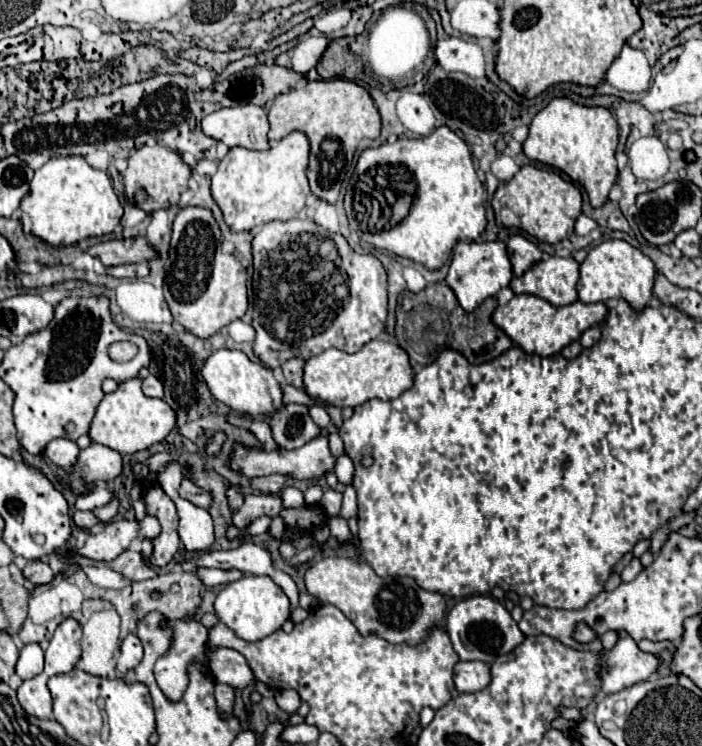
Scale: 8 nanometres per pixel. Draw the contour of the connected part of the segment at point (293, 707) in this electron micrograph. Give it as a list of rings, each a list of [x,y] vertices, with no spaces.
[[[281,690],[281,692],[277,692],[275,700],[277,700],[279,708],[285,710],[285,712],[289,712],[289,714],[297,712],[297,708],[301,706],[301,698],[293,690]]]

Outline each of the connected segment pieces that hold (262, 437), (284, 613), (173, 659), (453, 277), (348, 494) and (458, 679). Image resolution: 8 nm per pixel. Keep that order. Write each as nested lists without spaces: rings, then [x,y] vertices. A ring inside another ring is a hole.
[[[227,416],[227,420],[229,420],[231,424],[235,424],[235,426],[249,428],[261,442],[265,450],[271,451],[278,447],[273,440],[271,428],[269,428],[269,424],[267,424],[265,420],[259,420],[259,422],[257,422],[257,420],[245,420],[245,418],[239,418],[239,416]]]
[[[243,576],[241,580],[227,584],[217,594],[213,606],[217,618],[247,642],[263,640],[265,636],[279,630],[291,612],[289,598],[269,576]]]
[[[189,618],[187,620],[165,620],[165,624],[173,632],[173,642],[171,642],[169,650],[163,656],[157,658],[155,678],[157,678],[157,684],[163,690],[165,698],[171,700],[171,702],[177,702],[177,700],[181,700],[181,696],[187,690],[187,684],[189,684],[187,668],[191,664],[199,664],[205,674],[211,674],[209,668],[207,668],[207,662],[209,662],[209,656],[207,656],[207,650],[209,650],[209,646],[207,646],[207,628],[203,624],[199,624],[197,620],[189,620]]]
[[[459,242],[453,248],[453,258],[445,284],[455,292],[461,308],[465,312],[473,312],[485,298],[495,296],[501,288],[507,288],[511,278],[513,270],[503,242]]]
[[[347,486],[347,490],[343,492],[341,516],[343,516],[343,518],[353,518],[353,516],[357,516],[357,493],[353,486]]]
[[[459,662],[455,666],[455,688],[459,692],[479,692],[489,686],[491,674],[485,662]]]

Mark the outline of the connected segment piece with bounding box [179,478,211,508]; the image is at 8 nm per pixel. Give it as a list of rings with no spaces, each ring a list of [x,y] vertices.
[[[183,478],[181,486],[179,486],[179,494],[181,494],[181,498],[185,498],[201,508],[209,508],[209,504],[211,504],[211,494],[201,490],[199,486],[195,486],[189,478]]]

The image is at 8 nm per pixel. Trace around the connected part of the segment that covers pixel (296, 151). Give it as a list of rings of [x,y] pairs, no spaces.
[[[291,132],[279,142],[271,142],[271,148],[265,152],[255,152],[247,148],[231,148],[229,154],[219,162],[217,172],[211,176],[211,196],[223,212],[223,220],[231,232],[251,230],[271,220],[291,220],[305,206],[307,196],[311,196],[309,182],[305,176],[309,160],[309,140],[301,132]]]

